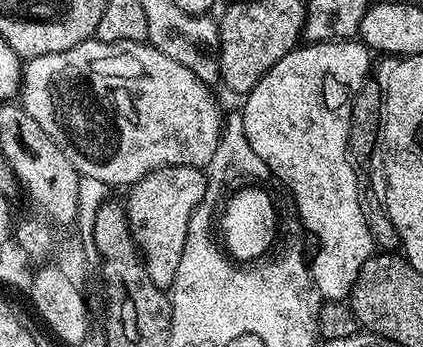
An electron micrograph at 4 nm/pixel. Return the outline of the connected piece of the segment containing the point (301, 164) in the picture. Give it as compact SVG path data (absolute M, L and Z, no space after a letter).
M356 39L346 41L321 41L319 43L305 44L303 47L291 49L282 60L278 63L274 63L274 67L270 67L268 74L243 98L244 105L242 105L242 112L245 121L246 139L250 141L250 145L253 147L254 151L265 160L266 167L269 168L271 176L275 179L277 177L282 184L288 185L289 191L292 192L293 199L296 200L296 209L300 212L300 217L304 220L305 227L316 236L317 249L316 254L311 254L310 268L313 283L316 284L316 289L324 301L344 301L352 292L354 283L358 279L358 271L362 271L366 259L372 256L374 252L370 227L366 223L366 215L364 214L365 202L363 200L360 201L360 181L356 178L356 169L352 166L354 161L348 151L352 95L364 86L365 81L369 80L368 56L370 56L368 46Z

